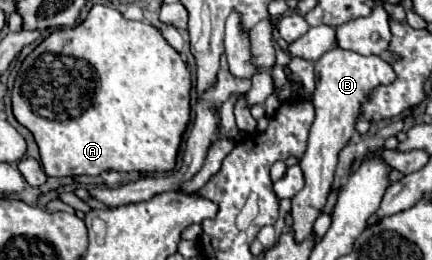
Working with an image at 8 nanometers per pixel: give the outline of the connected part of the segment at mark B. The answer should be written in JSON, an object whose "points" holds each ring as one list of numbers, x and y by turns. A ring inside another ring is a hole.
{"points":[[333,48,319,58,319,62,315,64,315,76,317,76,317,82,315,82,317,88,311,96,311,102,315,106,315,120,309,130,307,150,301,158,305,186,291,200,295,242,303,242,311,234,315,220,323,212,321,208,311,204,327,204,327,196,333,188,337,156,355,132,355,122,361,116,363,102,367,102,367,98,371,96,371,90,375,90,381,84,391,84,397,78,391,62,383,60,381,56,375,56,375,54,361,56,357,52,349,52,341,48]]}

